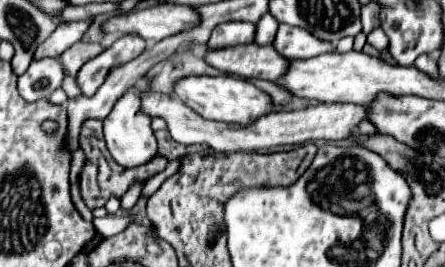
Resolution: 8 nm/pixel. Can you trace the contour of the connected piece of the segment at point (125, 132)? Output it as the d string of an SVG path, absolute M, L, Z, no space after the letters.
M143 82L139 86L129 88L125 92L125 96L117 100L111 114L103 122L107 148L113 156L113 160L117 164L121 164L123 168L135 168L135 166L147 164L149 160L153 160L153 156L157 156L157 142L155 142L155 136L151 130L151 118L141 112L141 90L143 90L141 86L143 86Z

